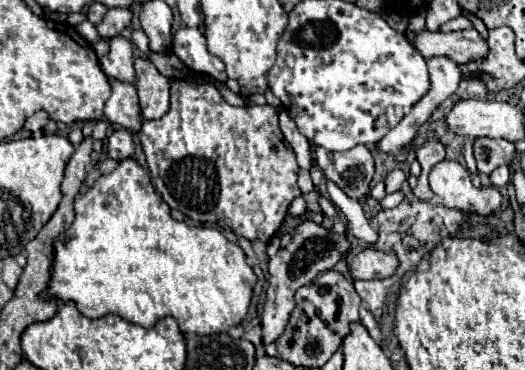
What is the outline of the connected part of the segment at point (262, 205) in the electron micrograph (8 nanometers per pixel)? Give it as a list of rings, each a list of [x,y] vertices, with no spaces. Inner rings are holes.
[[[185,82],[171,84],[171,110],[159,120],[145,120],[139,132],[143,152],[147,156],[151,180],[157,180],[157,192],[171,206],[201,224],[219,224],[231,228],[237,236],[247,240],[269,242],[285,220],[287,208],[293,198],[301,196],[297,186],[297,160],[295,152],[279,130],[277,110],[265,106],[231,106],[211,82]]]

